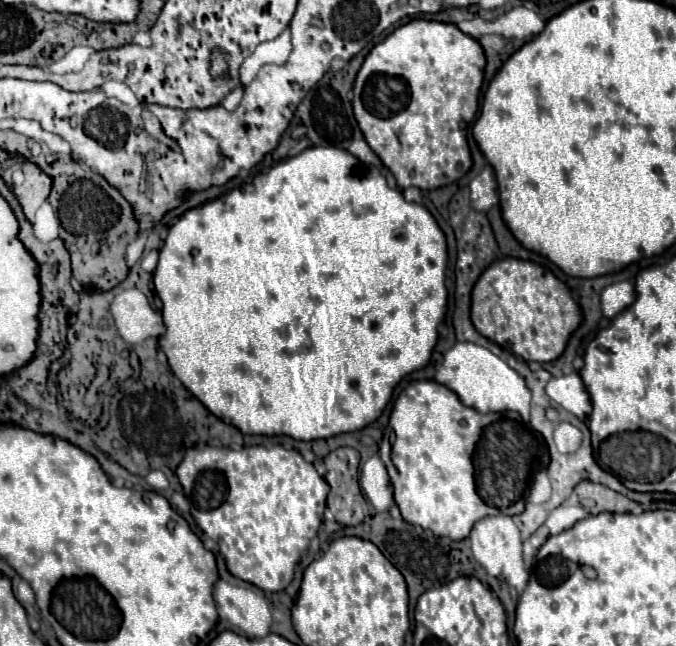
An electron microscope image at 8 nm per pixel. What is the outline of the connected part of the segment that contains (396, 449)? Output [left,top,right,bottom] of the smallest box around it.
[380,381,498,541]

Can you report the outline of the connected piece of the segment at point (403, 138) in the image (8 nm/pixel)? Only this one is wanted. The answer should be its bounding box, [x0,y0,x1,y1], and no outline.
[354,19,486,189]

